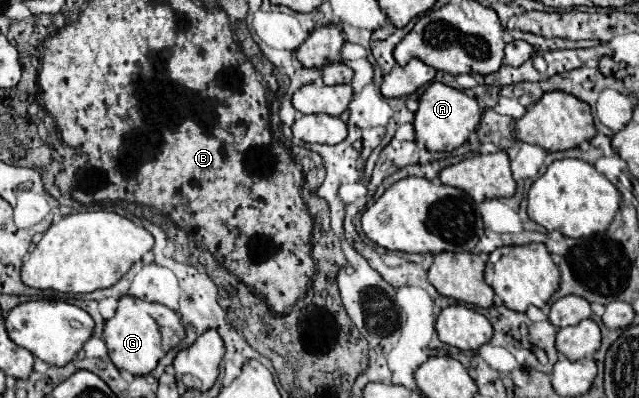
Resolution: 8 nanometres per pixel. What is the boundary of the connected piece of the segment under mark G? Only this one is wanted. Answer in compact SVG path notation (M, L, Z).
M125 295L119 299L115 317L105 323L103 339L109 349L109 359L117 369L125 369L131 375L149 375L159 359L185 339L185 327L177 311L161 303L149 303Z

